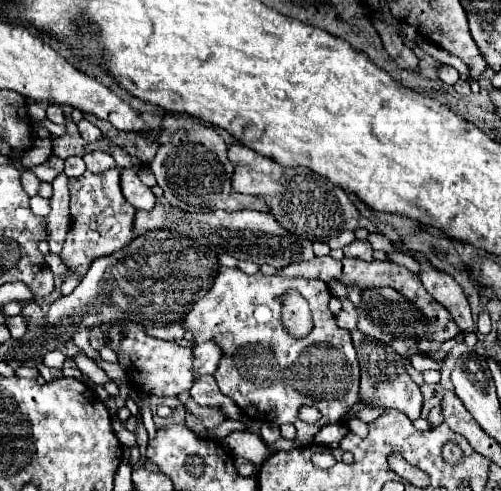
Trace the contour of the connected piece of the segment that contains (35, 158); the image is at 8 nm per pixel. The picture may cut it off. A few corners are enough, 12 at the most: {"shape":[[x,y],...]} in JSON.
{"shape":[[38,138],[26,158],[24,166],[46,162],[52,154],[52,140]]}

